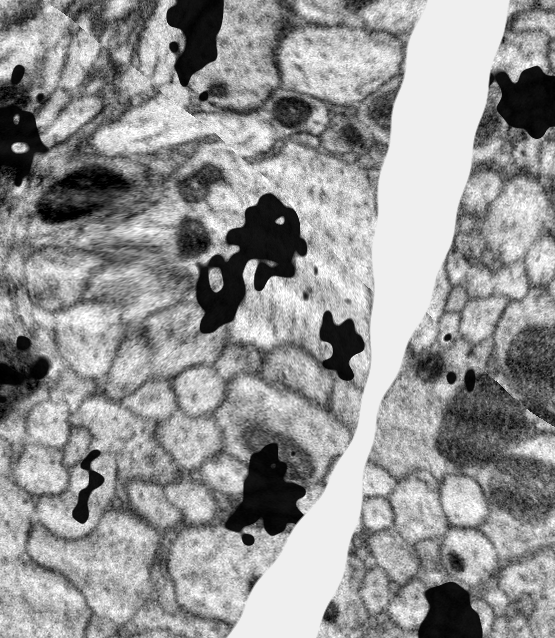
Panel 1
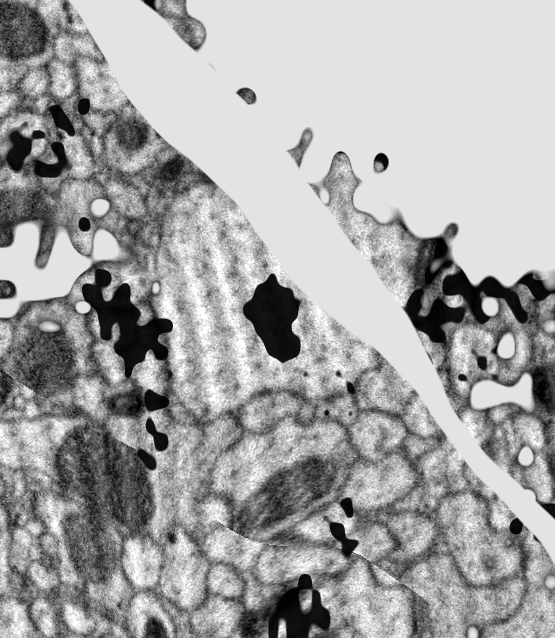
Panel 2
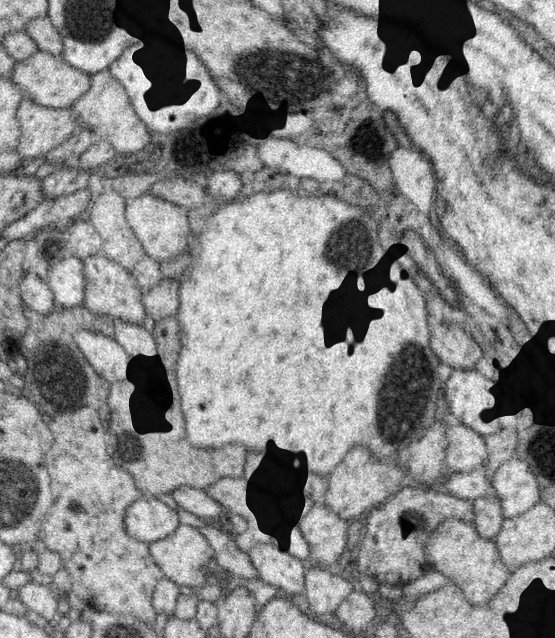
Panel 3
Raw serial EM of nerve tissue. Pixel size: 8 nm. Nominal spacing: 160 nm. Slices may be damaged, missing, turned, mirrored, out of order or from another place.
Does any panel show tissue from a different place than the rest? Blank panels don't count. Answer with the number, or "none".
none

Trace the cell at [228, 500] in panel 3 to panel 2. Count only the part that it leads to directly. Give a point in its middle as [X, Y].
[292, 472]

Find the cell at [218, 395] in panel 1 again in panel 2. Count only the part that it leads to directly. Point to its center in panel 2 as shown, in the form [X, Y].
[376, 434]

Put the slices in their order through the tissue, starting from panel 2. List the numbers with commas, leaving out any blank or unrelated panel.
2, 1, 3

